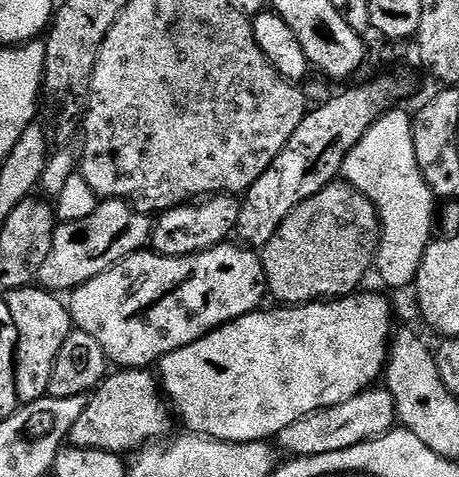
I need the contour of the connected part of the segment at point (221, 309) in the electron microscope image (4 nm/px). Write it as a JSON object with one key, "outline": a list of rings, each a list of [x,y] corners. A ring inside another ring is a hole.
{"outline":[[[228,242],[181,258],[165,258],[150,250],[134,252],[109,270],[74,288],[69,296],[69,311],[72,325],[78,331],[97,338],[112,365],[120,369],[150,369],[164,356],[173,354],[173,350],[181,350],[181,346],[189,346],[189,342],[197,342],[197,338],[245,314],[260,311],[264,307],[263,296],[267,295],[267,279],[260,253]]]}

